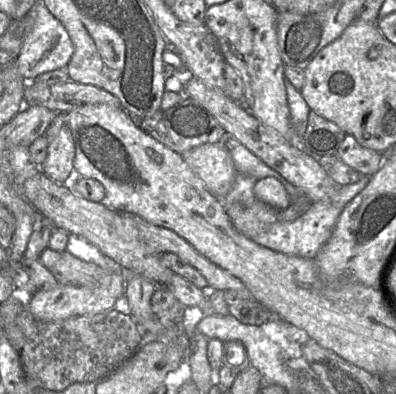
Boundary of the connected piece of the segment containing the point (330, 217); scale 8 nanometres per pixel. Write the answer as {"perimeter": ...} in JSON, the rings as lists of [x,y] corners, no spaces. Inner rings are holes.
{"perimeter":[[[363,175],[363,177],[354,184],[339,186],[337,193],[331,197],[331,199],[308,203],[306,211],[294,221],[277,221],[271,225],[267,225],[267,228],[255,236],[253,241],[276,252],[314,259],[320,249],[330,239],[339,216],[346,205],[368,185],[369,179],[370,177]]]}

